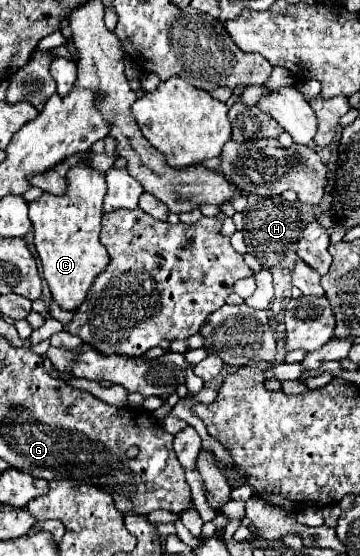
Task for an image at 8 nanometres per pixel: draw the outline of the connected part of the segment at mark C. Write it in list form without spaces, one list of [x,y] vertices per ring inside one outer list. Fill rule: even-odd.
[[[86,161],[80,167],[68,171],[68,189],[56,197],[44,193],[38,201],[30,203],[30,221],[34,227],[34,245],[40,255],[42,275],[50,287],[52,301],[66,311],[76,311],[94,281],[94,277],[106,269],[110,257],[100,243],[102,201],[106,195],[106,181],[98,169],[88,167]]]

